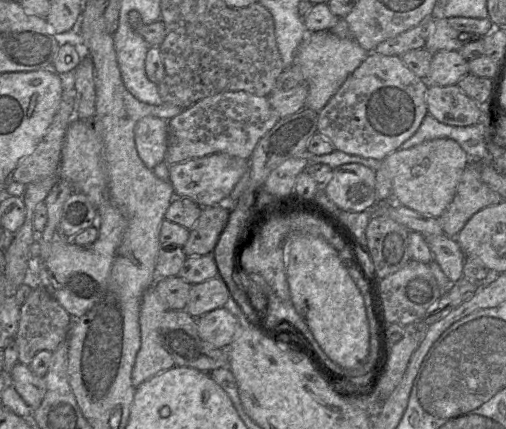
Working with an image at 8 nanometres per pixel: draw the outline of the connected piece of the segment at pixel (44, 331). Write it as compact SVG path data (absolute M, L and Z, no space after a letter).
M35 286L20 308L20 320L16 334L18 360L29 366L34 356L41 351L54 352L67 339L72 317L66 309L42 286Z

